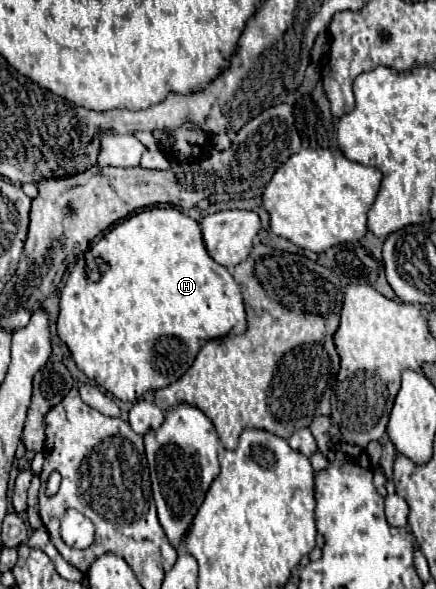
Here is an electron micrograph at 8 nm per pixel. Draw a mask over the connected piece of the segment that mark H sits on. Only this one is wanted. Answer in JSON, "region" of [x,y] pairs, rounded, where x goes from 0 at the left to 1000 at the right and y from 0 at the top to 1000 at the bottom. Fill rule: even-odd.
{"region":[[[383,350],[383,353],[337,353],[328,360],[314,360],[296,370],[287,370],[282,377],[273,377],[268,384],[259,384],[222,414],[213,414],[200,428],[195,428],[195,448],[181,458],[158,462],[158,472],[140,492],[135,503],[135,540],[131,540],[131,564],[140,581],[154,584],[154,591],[163,594],[163,604],[177,618],[177,625],[209,642],[213,649],[222,649],[222,655],[232,655],[236,662],[245,662],[250,669],[259,669],[264,676],[282,679],[282,683],[310,683],[319,676],[328,676],[328,669],[337,666],[356,666],[365,659],[378,659],[397,649],[406,649],[443,618],[456,591],[461,591],[461,570],[466,570],[466,584],[475,577],[489,574],[507,574],[521,570],[544,550],[557,550],[557,564],[567,560],[567,547],[562,547],[562,523],[557,523],[557,506],[553,506],[553,492],[544,486],[544,479],[534,475],[534,469],[525,465],[525,458],[507,448],[498,448],[470,424],[466,404],[461,404],[461,387],[447,374],[438,374],[433,367],[415,363],[406,353]]]}

